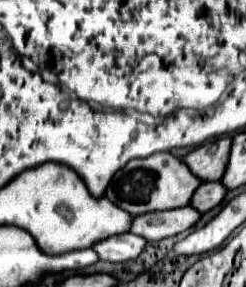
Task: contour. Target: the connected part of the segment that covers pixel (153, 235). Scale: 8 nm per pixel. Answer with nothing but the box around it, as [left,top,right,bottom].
[131,207,199,241]

